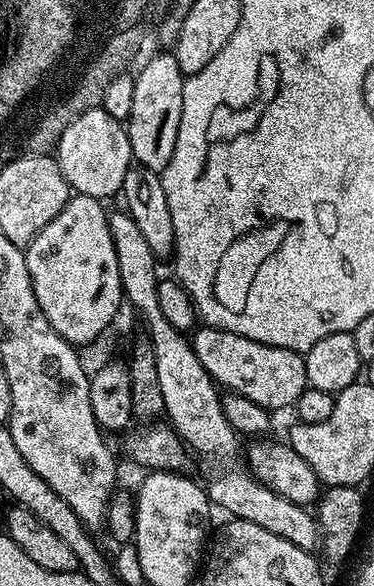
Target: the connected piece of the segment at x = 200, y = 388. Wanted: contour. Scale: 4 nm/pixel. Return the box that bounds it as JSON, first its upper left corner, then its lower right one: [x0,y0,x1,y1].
[108,210,321,551]

